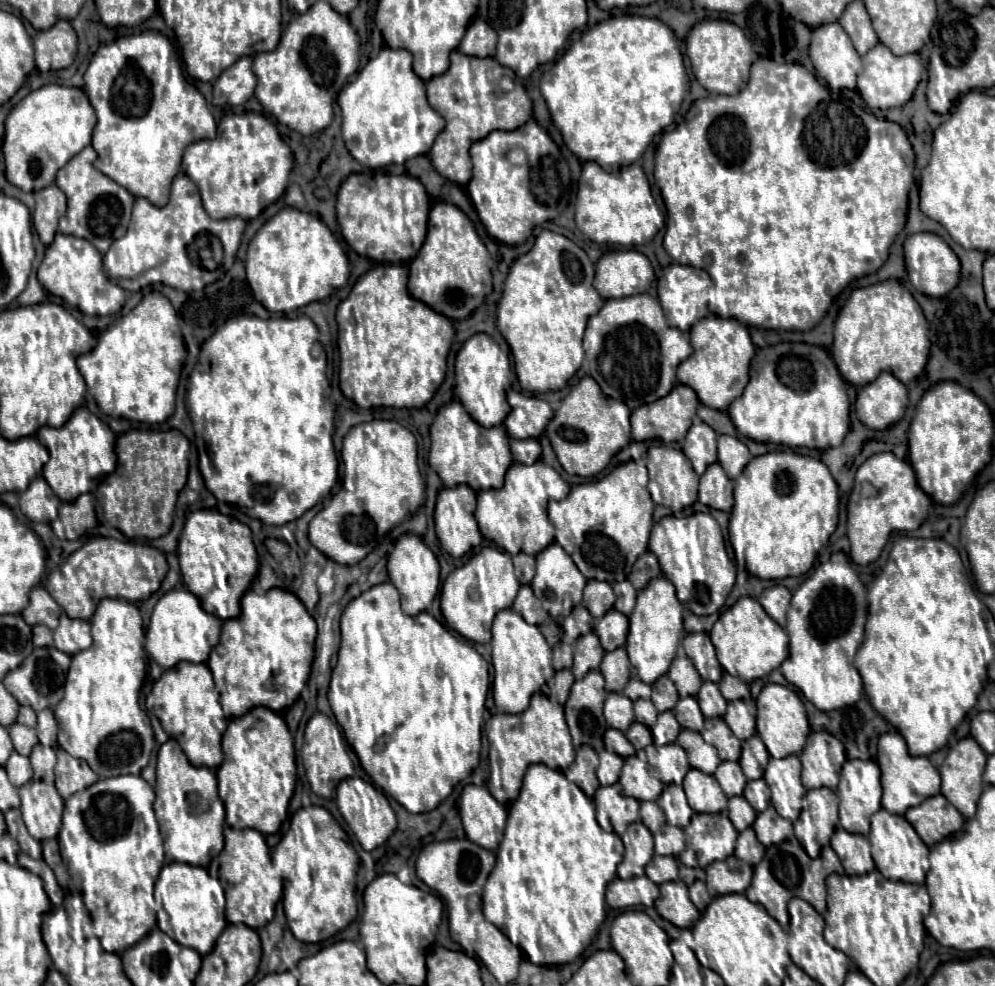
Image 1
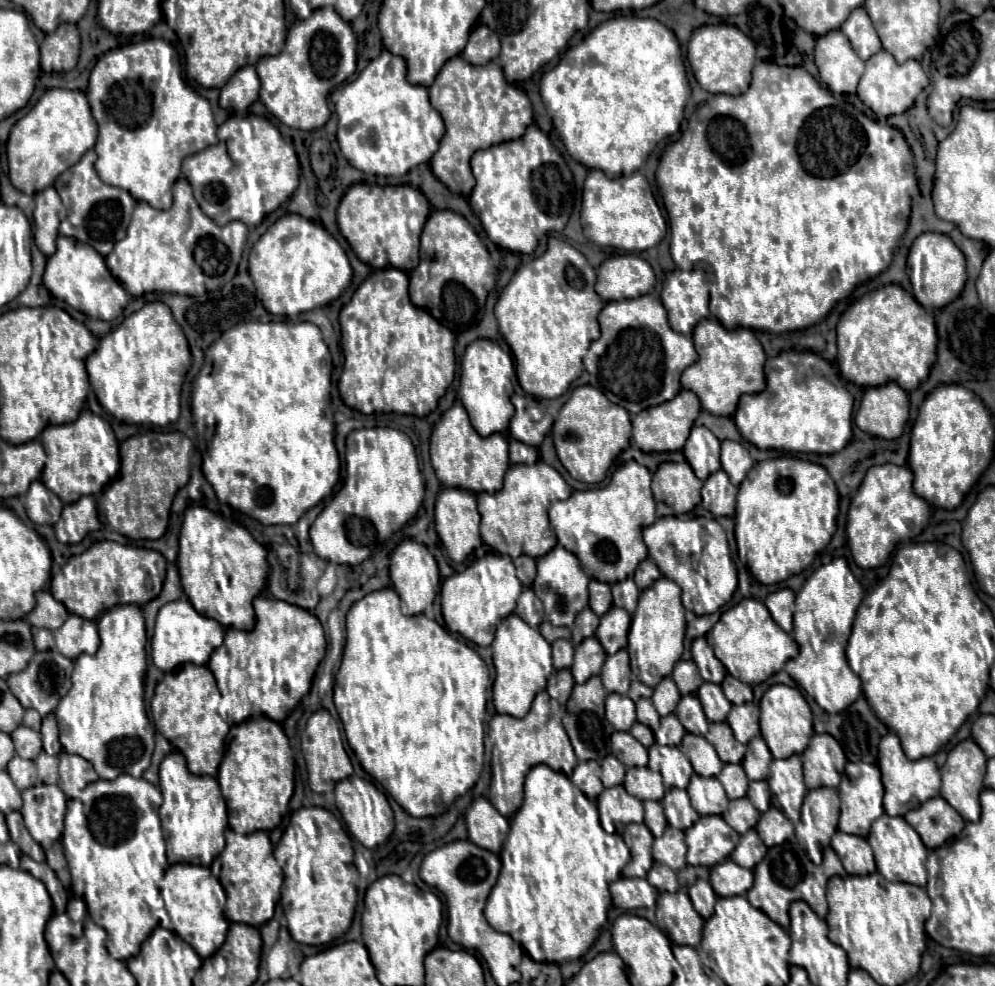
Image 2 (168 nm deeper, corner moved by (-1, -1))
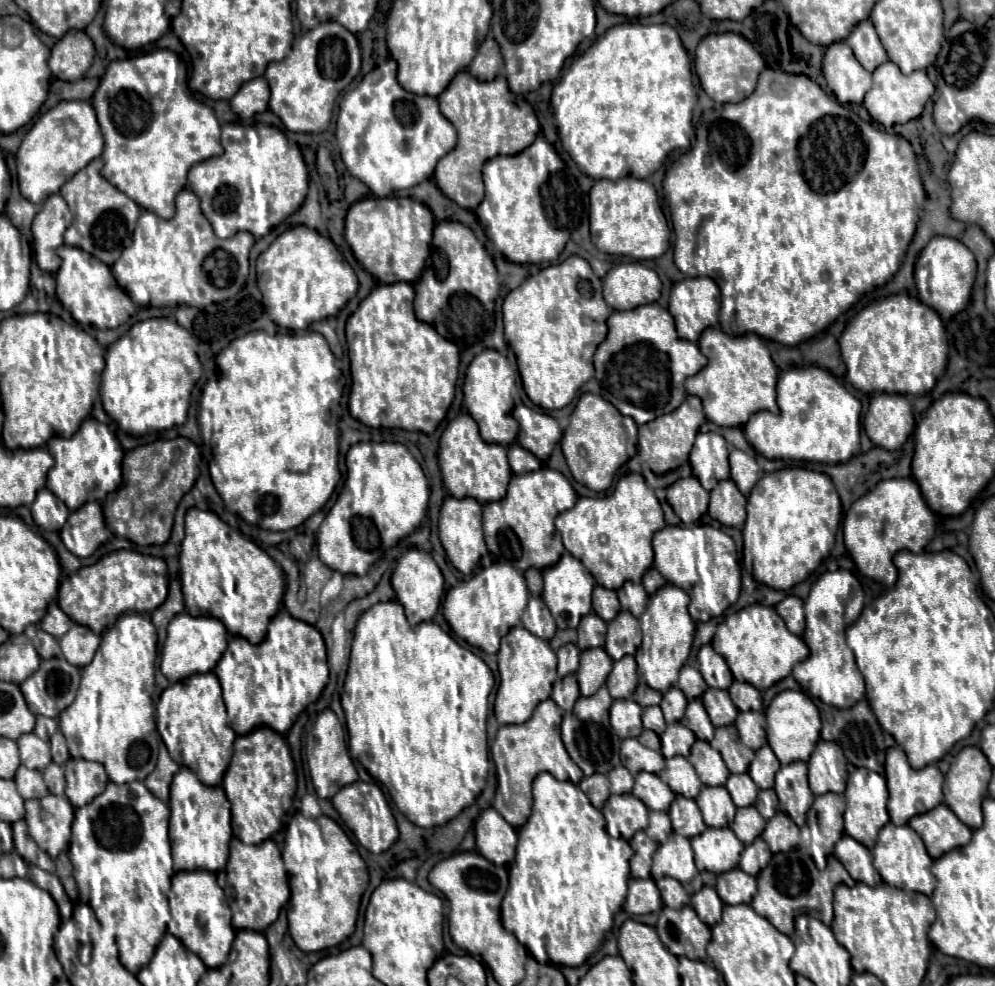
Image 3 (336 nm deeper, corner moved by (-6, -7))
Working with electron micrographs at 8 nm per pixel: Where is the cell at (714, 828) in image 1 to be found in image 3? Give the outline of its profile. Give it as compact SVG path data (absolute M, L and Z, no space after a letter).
M708 827L700 837L692 837L692 849L698 871L712 871L718 875L738 865L744 843L732 833L730 827Z

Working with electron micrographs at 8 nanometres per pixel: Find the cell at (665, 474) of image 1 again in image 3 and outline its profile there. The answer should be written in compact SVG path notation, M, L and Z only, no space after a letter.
M696 477L678 479L666 489L666 499L682 523L690 525L701 520L708 509L710 493L696 481Z

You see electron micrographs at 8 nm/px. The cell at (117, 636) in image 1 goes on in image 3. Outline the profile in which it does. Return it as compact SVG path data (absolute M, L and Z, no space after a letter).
M140 613L120 617L116 625L102 633L102 643L94 661L81 670L76 701L58 717L70 756L104 763L108 777L118 785L144 781L156 767L160 735L156 733L152 693L157 643L156 629L150 619Z

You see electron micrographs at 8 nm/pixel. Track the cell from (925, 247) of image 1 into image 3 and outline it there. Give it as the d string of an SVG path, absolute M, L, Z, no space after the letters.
M934 237L920 253L916 265L914 265L914 279L920 293L920 301L940 313L944 321L952 319L956 313L964 311L972 285L976 279L976 259L972 251L958 239L952 237Z

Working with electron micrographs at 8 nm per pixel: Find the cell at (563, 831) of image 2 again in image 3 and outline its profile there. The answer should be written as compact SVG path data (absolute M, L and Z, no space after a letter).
M542 771L532 787L534 807L530 819L518 829L516 855L510 865L510 887L502 905L502 921L538 963L578 967L602 944L606 931L612 927L614 913L622 909L628 891L628 861L632 848L626 839L612 839L606 833L602 811L596 809L572 781L558 781Z

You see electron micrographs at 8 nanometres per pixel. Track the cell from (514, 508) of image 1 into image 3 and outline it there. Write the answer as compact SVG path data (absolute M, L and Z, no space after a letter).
M542 467L536 473L512 475L506 497L502 501L483 505L483 531L488 551L498 561L504 561L520 571L530 567L546 569L554 565L564 551L554 519L560 511L570 509L574 503L576 491L560 471Z

